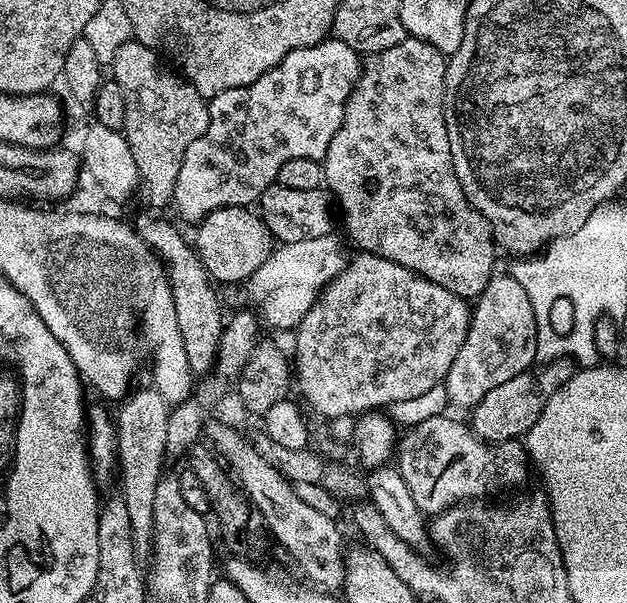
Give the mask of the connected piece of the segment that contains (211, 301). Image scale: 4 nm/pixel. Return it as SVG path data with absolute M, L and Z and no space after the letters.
M149 217L139 225L141 240L149 246L158 262L164 265L165 274L173 287L175 299L175 315L179 319L179 335L183 335L183 347L187 351L187 363L194 374L204 375L217 362L219 339L223 328L221 305L217 302L217 293L212 289L209 272L197 258L197 250L192 244L185 242L185 237L169 221L160 221L157 217Z

